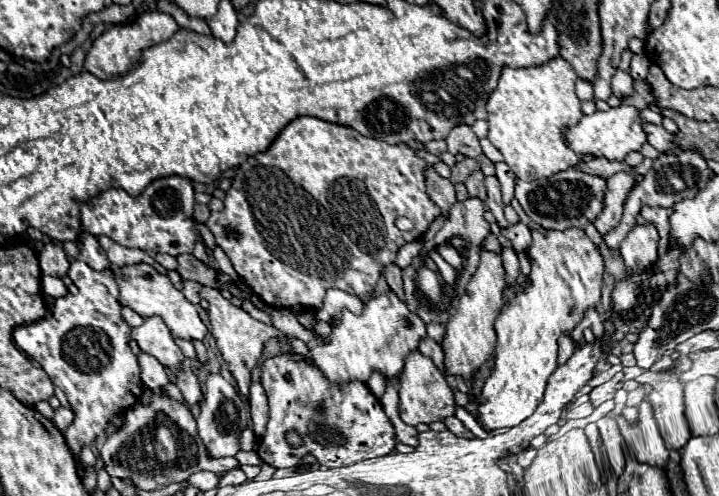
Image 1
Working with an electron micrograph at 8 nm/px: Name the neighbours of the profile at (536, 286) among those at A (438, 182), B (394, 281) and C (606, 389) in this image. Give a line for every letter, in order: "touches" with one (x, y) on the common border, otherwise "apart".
A: apart
B: apart
C: apart

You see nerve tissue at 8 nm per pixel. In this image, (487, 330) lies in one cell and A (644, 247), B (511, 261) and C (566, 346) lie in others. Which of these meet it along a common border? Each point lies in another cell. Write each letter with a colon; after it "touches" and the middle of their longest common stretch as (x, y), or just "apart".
A: apart
B: touches (504, 269)
C: apart

